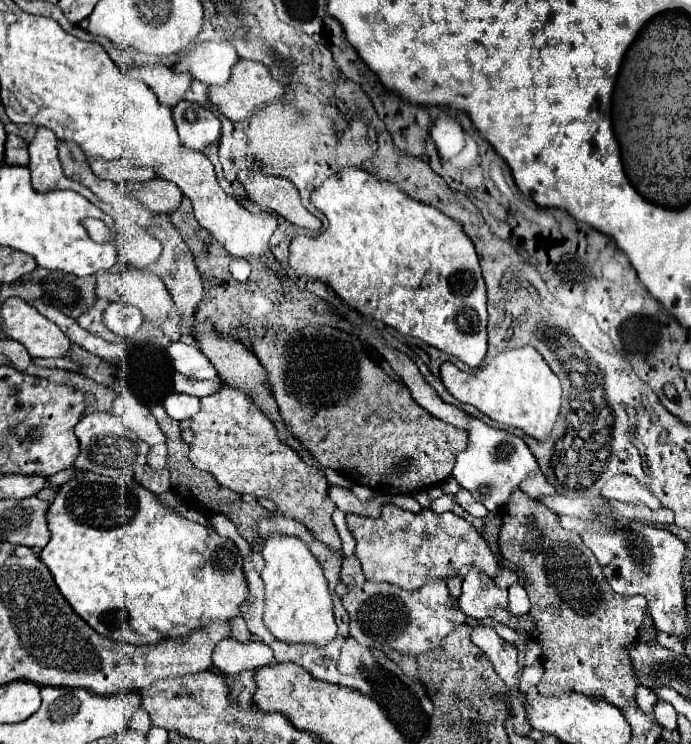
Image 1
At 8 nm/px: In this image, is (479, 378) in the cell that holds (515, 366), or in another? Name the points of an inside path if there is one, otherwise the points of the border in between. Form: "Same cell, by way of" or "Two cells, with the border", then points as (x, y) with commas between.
Same cell, by way of (499, 377)

